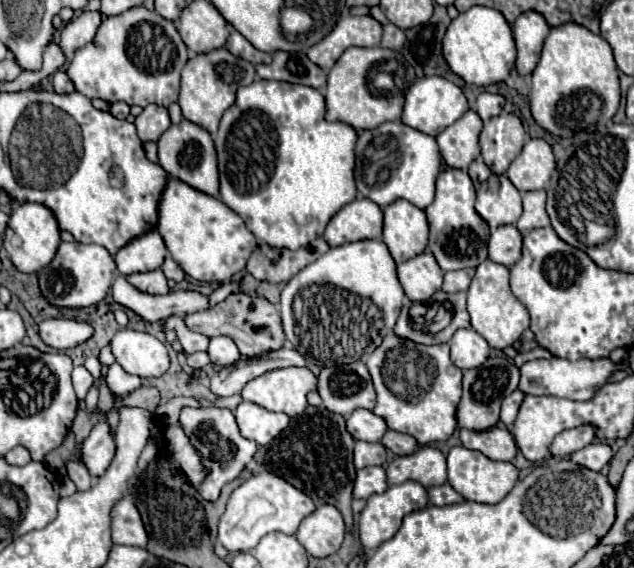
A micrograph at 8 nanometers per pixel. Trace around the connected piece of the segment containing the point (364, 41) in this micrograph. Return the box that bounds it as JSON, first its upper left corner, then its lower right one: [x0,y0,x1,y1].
[308,16,382,70]

